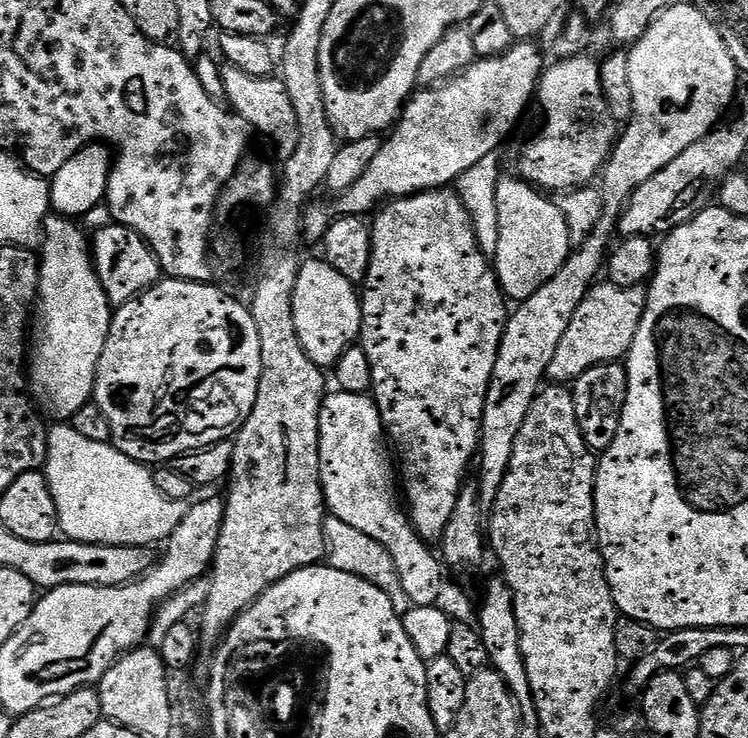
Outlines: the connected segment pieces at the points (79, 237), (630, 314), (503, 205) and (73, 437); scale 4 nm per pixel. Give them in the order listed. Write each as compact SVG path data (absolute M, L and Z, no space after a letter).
M61 214L49 215L44 221L44 256L42 252L39 257L40 329L37 332L35 329L30 344L30 363L26 368L35 403L41 409L57 412L60 418L78 414L78 410L93 399L98 362L114 315L114 305L108 301L92 255L89 233L84 233L76 224L79 223L75 219Z
M611 282L593 284L578 310L574 310L574 318L570 318L570 326L566 326L562 342L558 342L558 354L554 354L554 362L550 362L547 379L552 382L574 382L594 366L623 361L638 334L645 301L643 287L620 288Z
M501 175L495 190L499 242L494 253L494 271L505 297L519 304L533 297L565 265L574 250L574 233L559 203L550 202L528 181L512 176Z
M56 422L48 430L46 475L56 503L61 533L83 544L135 544L153 546L167 541L182 522L189 505L171 500L156 485L151 467L131 460L112 444L82 438L71 423Z

